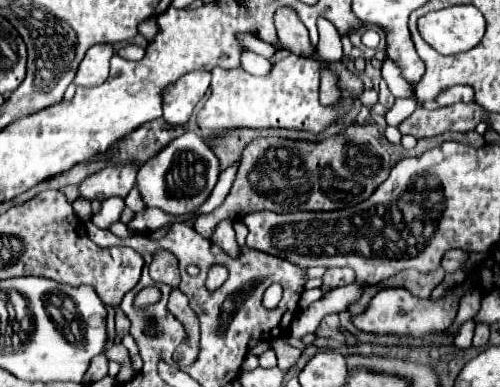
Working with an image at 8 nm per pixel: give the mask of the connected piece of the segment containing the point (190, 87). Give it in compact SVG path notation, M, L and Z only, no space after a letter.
M193 71L183 75L183 79L175 83L163 99L163 119L171 125L185 125L193 115L199 99L207 93L209 85L211 73L207 71Z

